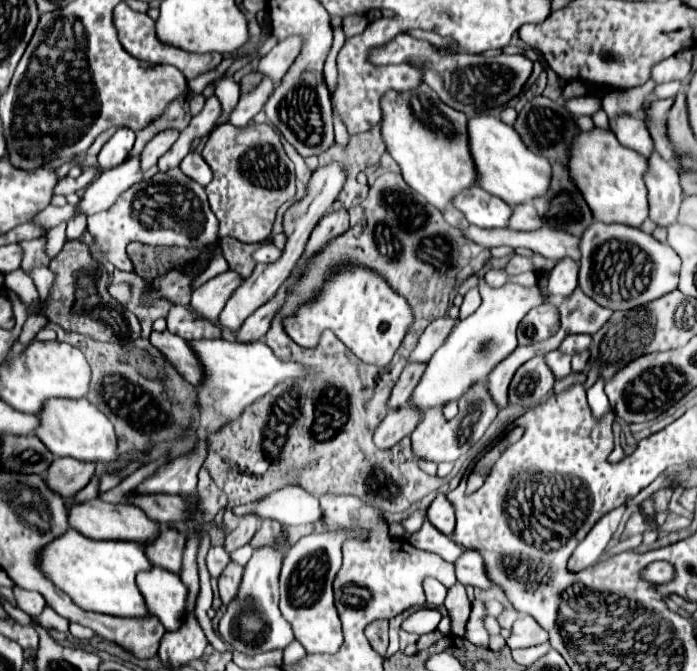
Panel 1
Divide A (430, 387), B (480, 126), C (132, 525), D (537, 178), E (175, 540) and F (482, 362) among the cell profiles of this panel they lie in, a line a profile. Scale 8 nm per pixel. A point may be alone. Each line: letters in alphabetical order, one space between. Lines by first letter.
A F
B D
C
E

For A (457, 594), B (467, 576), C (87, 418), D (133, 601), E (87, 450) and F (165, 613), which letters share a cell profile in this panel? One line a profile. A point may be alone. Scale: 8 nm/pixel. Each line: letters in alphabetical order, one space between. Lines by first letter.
A
B
C E
D
F

